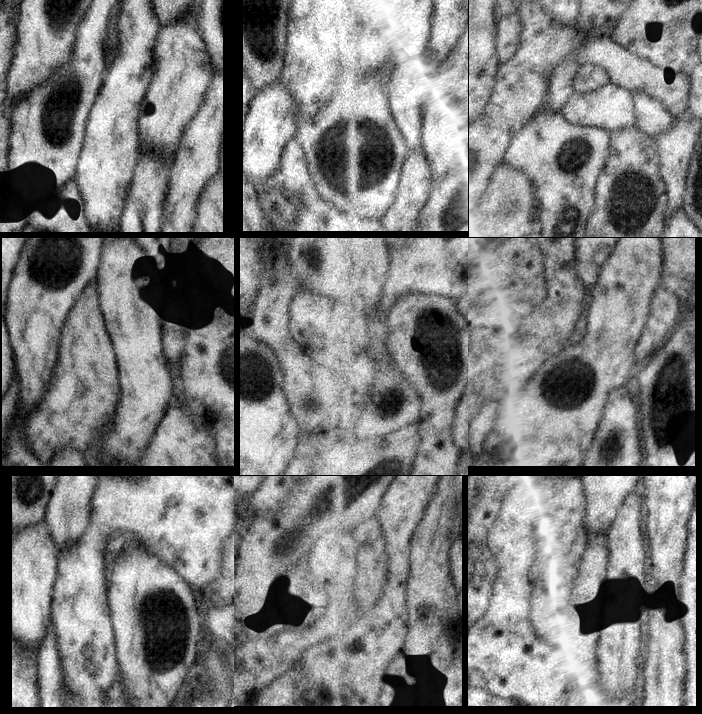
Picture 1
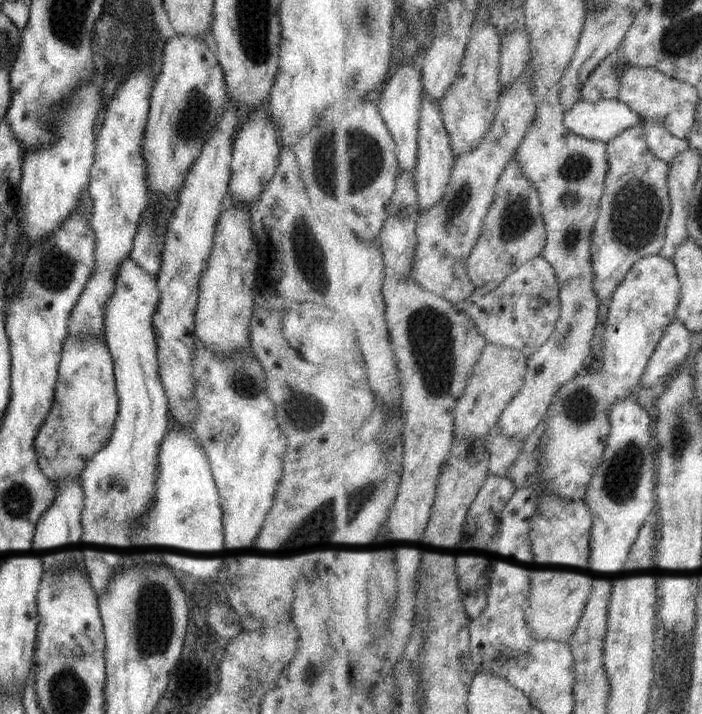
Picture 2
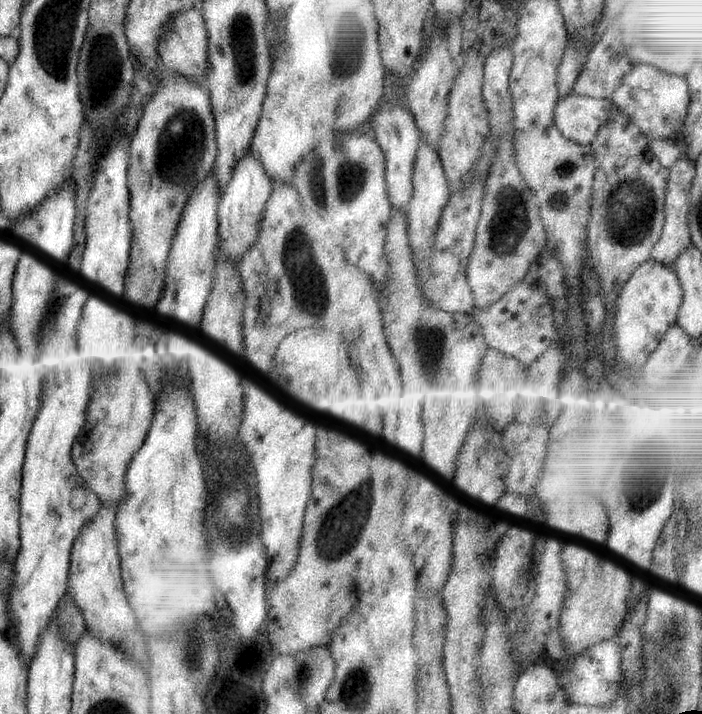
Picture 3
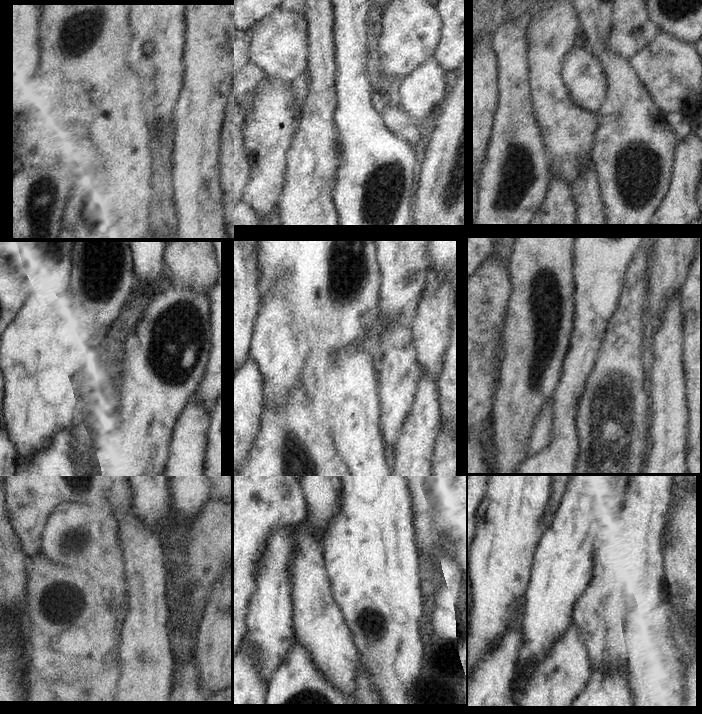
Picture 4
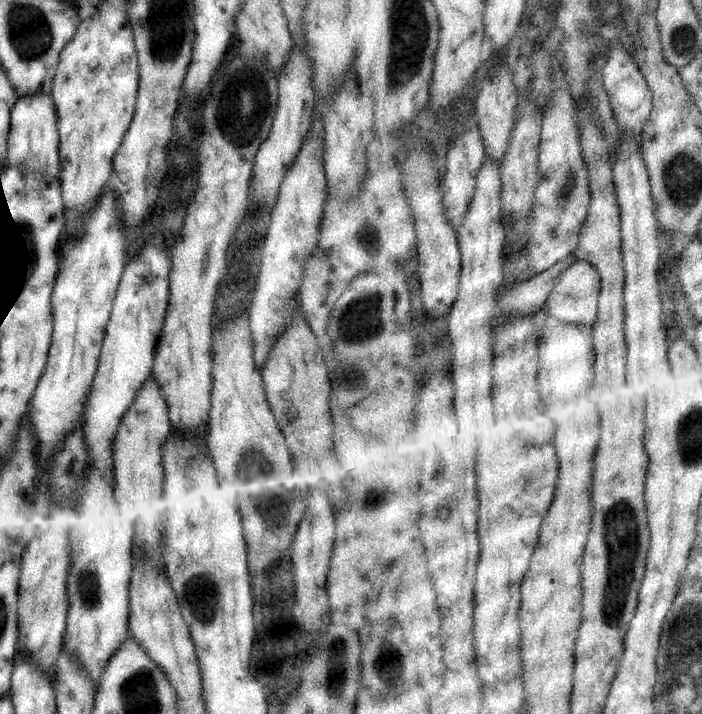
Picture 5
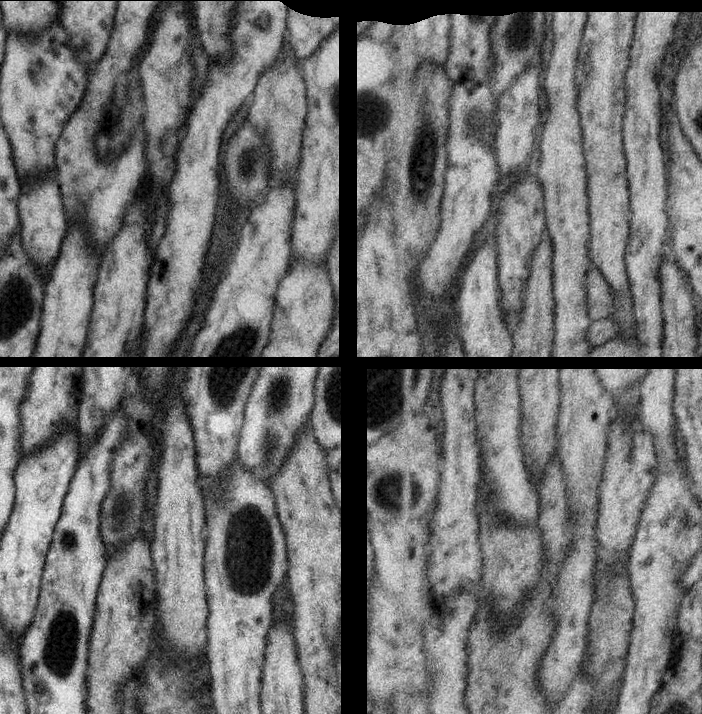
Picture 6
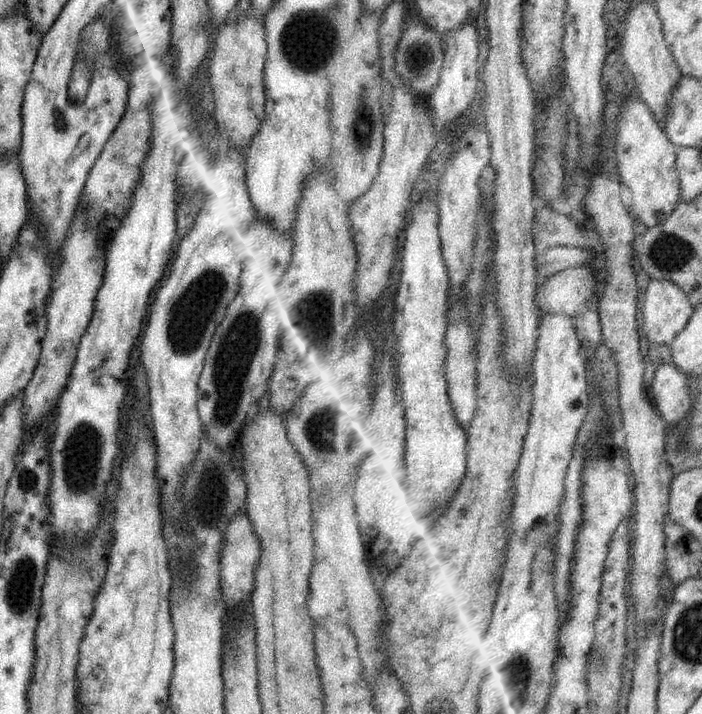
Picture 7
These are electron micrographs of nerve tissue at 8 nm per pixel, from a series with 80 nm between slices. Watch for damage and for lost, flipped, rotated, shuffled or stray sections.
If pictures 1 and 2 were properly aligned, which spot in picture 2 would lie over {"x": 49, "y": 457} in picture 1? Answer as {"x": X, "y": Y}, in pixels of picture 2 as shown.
{"x": 45, "y": 472}

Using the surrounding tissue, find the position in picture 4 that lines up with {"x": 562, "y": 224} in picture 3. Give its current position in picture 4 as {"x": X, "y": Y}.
{"x": 567, "y": 183}

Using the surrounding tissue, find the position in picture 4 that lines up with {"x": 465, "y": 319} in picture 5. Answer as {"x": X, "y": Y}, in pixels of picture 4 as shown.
{"x": 175, "y": 546}

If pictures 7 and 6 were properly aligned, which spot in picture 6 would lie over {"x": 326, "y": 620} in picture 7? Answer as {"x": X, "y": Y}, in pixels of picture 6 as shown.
{"x": 394, "y": 681}

